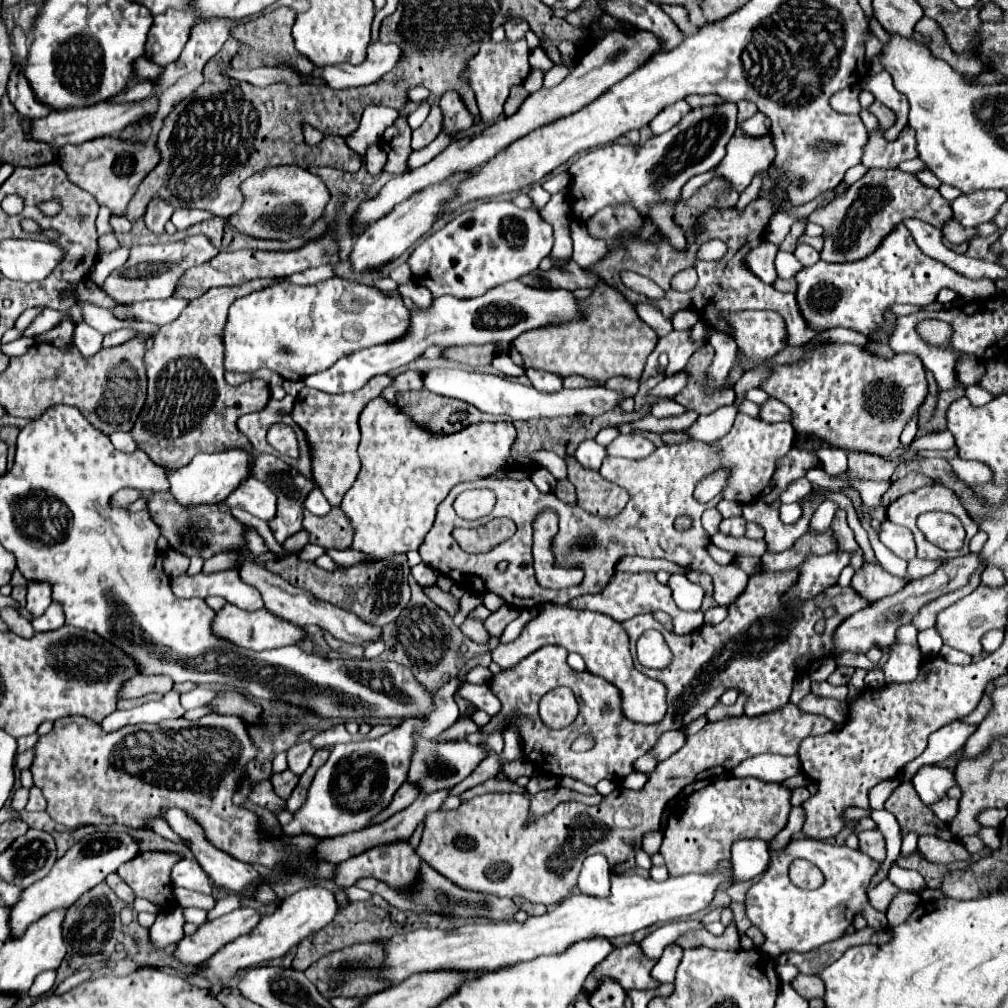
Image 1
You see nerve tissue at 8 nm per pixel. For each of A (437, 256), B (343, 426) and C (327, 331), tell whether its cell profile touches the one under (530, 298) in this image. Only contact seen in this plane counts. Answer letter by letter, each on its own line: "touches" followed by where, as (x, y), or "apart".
A: touches (477, 294)
B: touches (348, 391)
C: touches (364, 348)

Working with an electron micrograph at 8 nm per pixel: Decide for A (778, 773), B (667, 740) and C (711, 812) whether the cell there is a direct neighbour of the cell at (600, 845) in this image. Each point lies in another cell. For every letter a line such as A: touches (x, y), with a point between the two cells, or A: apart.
A: touches (760, 754)
B: touches (674, 752)
C: touches (719, 776)

